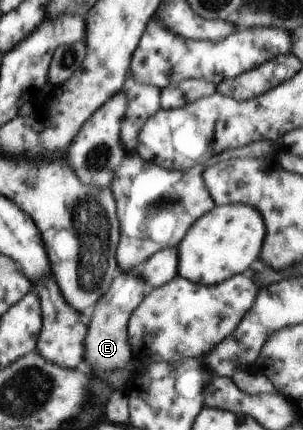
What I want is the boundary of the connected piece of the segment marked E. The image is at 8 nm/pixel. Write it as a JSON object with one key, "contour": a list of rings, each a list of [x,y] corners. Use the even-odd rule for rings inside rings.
{"contour":[[[119,273],[110,285],[110,291],[98,301],[94,315],[90,318],[89,336],[86,338],[85,363],[91,367],[94,375],[102,382],[111,385],[113,390],[125,389],[125,383],[130,378],[132,361],[135,360],[129,342],[129,321],[145,295],[148,287],[143,277],[135,274]]]}

